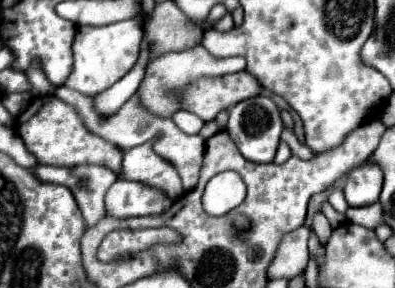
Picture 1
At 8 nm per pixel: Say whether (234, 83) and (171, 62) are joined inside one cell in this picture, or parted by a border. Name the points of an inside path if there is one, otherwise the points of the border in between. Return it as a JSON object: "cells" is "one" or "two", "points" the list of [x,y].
{"cells":"two","points":[[181,93],[198,79],[234,74],[246,69]]}

